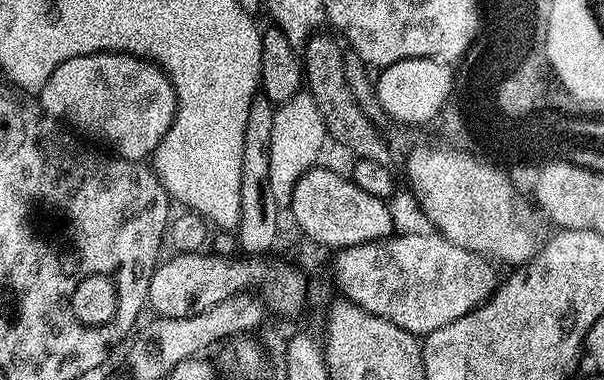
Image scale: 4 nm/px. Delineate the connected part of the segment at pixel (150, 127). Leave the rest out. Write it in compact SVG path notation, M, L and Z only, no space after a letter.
M105 52L103 54L74 56L74 60L66 60L62 64L58 64L58 68L54 68L54 76L50 76L50 80L46 80L46 84L38 92L38 101L40 107L45 110L51 118L63 120L73 131L89 134L90 136L99 136L100 138L105 139L106 144L110 144L113 154L122 158L129 158L131 162L139 162L147 159L149 155L155 151L156 145L164 139L166 132L170 128L170 124L176 115L176 93L172 87L171 80L166 77L164 71L161 70L156 63L148 61L147 58L138 58L135 54Z

